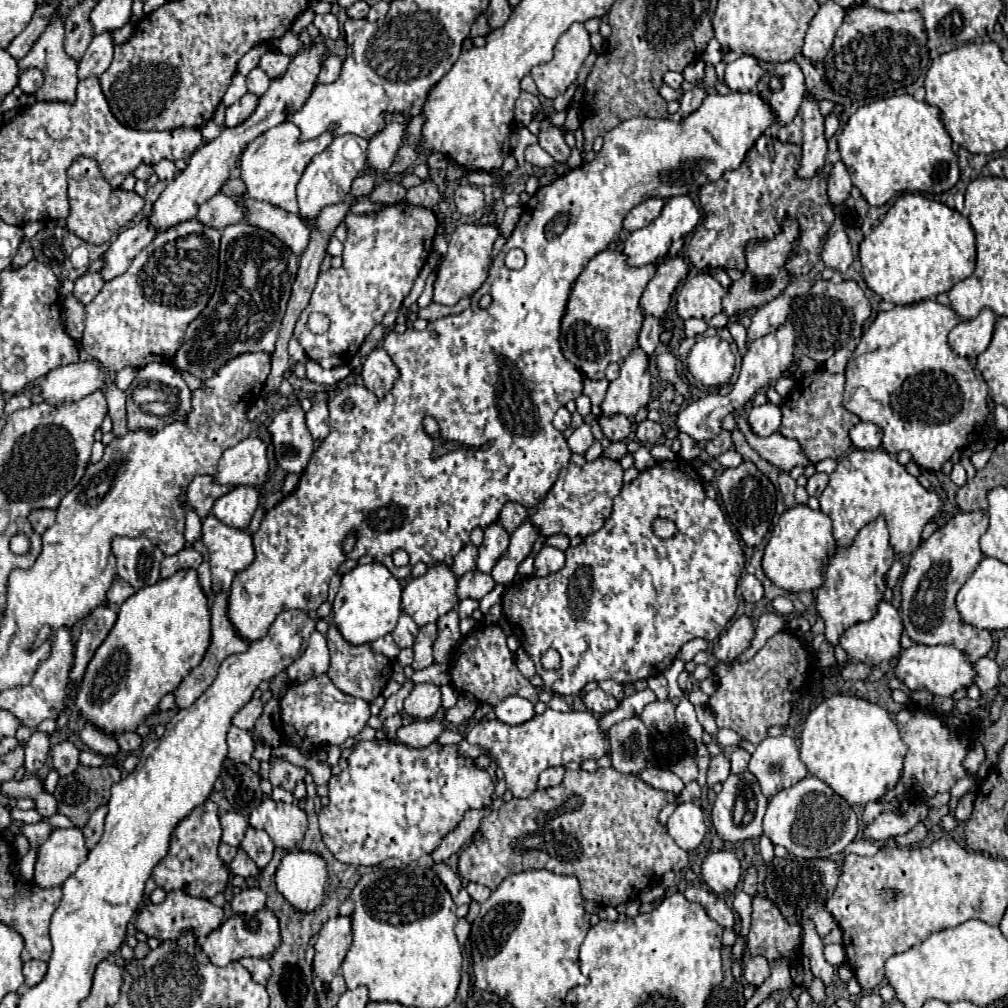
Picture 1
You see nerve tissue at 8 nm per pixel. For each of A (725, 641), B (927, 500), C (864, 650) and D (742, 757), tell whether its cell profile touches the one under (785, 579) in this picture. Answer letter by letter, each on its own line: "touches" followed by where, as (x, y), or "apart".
A: apart
B: touches (832, 525)
C: apart
D: apart

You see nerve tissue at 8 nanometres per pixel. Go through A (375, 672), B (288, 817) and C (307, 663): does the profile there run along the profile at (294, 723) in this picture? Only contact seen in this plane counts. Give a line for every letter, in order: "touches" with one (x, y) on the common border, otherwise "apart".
A: touches (343, 691)
B: apart
C: touches (309, 678)

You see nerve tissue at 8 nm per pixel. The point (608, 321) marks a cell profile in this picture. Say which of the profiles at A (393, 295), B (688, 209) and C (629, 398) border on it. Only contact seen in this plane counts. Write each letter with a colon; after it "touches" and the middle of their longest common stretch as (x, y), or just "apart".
A: apart
B: touches (630, 265)
C: touches (627, 354)

